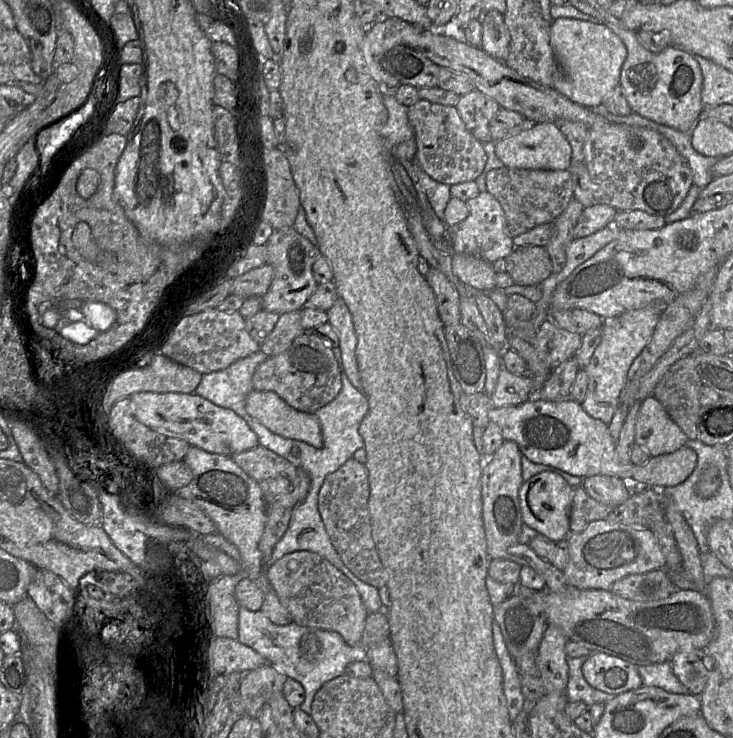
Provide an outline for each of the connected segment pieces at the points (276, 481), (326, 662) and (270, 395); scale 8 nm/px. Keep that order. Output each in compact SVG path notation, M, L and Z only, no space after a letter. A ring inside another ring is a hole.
M260 445L230 457L260 486L262 491L266 503L266 524L259 542L259 551L263 556L263 565L266 565L270 561L275 545L289 526L294 507L306 498L311 486L311 478L300 467Z
M239 607L238 611L237 640L265 658L279 673L303 686L305 698L299 709L309 715L315 694L326 682L346 674L349 664L367 658L367 649L361 643L350 646L336 632L299 626L294 622L279 626L271 622L261 610L250 611L244 607ZM306 635L312 636L318 643L317 652L312 657L305 657L301 650L301 640Z
M253 389L245 401L246 411L271 432L303 441L314 448L323 447L320 424L314 414L295 410L275 392Z

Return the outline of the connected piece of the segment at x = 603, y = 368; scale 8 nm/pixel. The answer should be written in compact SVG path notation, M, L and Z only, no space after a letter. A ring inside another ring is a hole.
M649 305L624 312L615 318L604 319L601 341L584 369L588 378L588 389L581 406L588 415L606 424L610 423L618 407L629 368L651 340L661 312L666 305Z

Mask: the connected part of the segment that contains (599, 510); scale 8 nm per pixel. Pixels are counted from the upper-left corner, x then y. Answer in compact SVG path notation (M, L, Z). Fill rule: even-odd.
M582 486L574 487L570 533L582 531L590 522L608 518L612 510L612 507L593 499Z

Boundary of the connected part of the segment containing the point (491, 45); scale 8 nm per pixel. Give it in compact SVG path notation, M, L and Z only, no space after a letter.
M497 10L484 12L481 17L482 41L480 47L491 56L504 61L509 54L510 33L503 13Z

